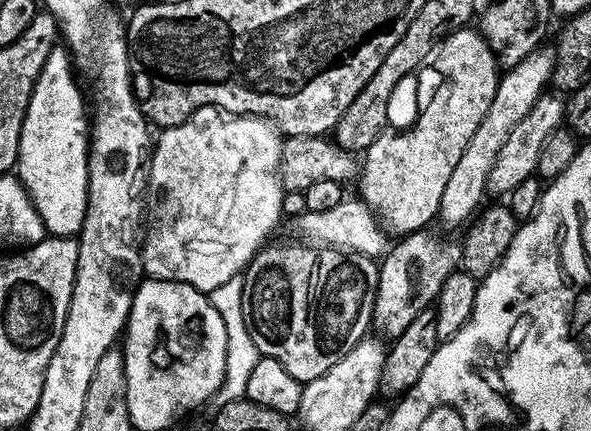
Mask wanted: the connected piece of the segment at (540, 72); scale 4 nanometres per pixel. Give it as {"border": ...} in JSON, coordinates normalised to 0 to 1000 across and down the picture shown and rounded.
{"border":[[[912,111],[895,123],[892,137],[880,142],[871,158],[860,162],[843,186],[838,230],[831,230],[831,248],[824,248],[824,267],[817,267],[817,285],[810,285],[810,304],[797,313],[797,332],[790,332],[777,378],[770,378],[770,397],[763,397],[763,415],[756,415],[756,434],[750,434],[743,513],[748,513],[756,529],[778,534],[822,464],[819,457],[824,457],[831,387],[851,332],[858,332],[865,304],[871,304],[876,285],[909,246],[909,234],[934,190],[937,139],[939,123],[934,111]]]}

